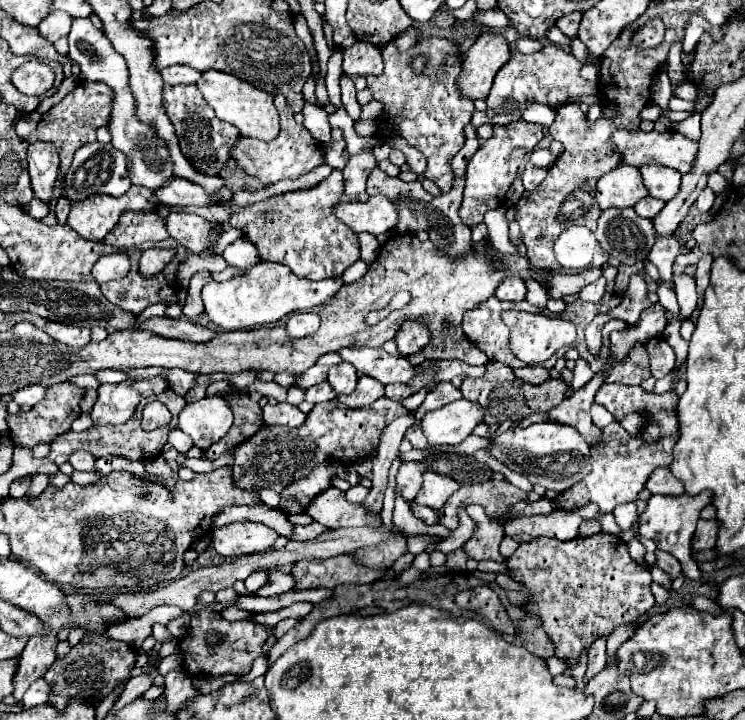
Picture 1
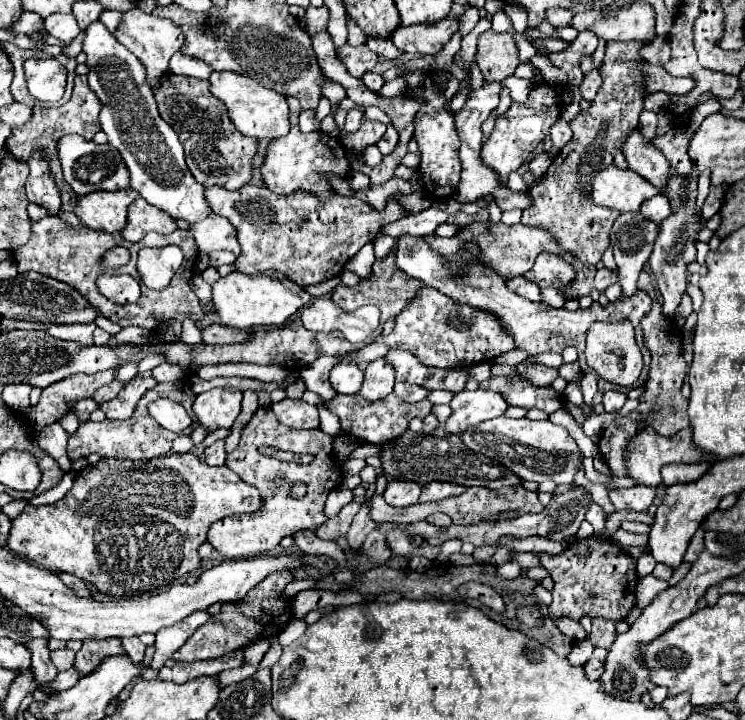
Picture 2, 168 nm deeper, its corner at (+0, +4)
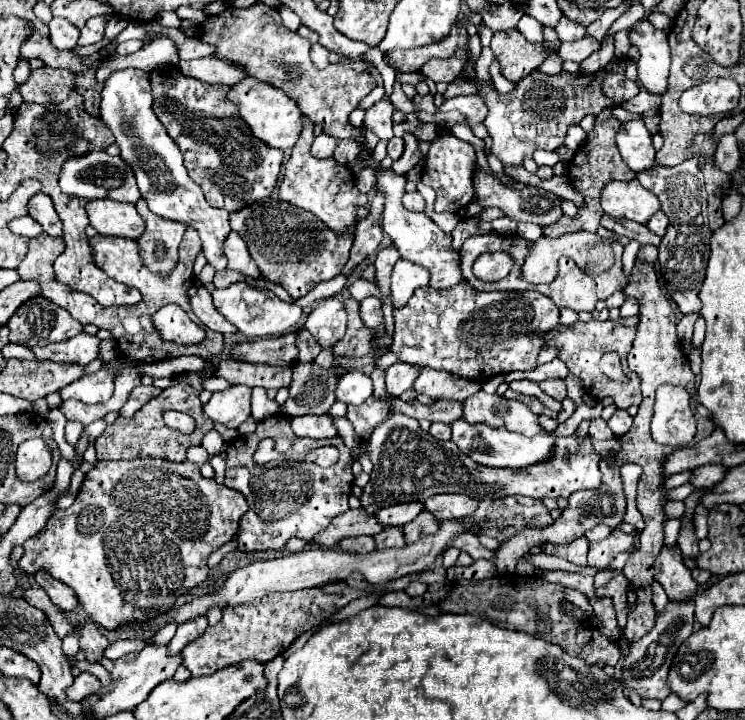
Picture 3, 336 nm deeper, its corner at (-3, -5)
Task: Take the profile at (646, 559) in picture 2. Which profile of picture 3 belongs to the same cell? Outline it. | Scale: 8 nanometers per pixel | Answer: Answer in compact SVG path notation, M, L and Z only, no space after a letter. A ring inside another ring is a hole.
M655 581L655 583L653 583L653 605L655 605L655 611L663 611L665 605L667 605L667 601L669 601L669 599L667 599L663 587Z

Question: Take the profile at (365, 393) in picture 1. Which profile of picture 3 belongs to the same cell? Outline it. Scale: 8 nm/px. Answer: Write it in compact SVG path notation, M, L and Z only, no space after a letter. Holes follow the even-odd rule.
M397 361L395 365L391 365L385 373L387 391L391 393L391 397L399 397L403 391L411 389L415 379L419 377L419 371L421 371L419 365L409 365L405 361Z

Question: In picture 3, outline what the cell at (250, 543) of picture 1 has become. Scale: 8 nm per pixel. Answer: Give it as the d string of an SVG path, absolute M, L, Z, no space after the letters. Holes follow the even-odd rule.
M273 415L259 421L257 431L253 435L241 435L227 445L227 469L225 469L225 485L229 489L239 491L247 503L249 511L241 517L237 543L243 551L263 551L263 549L283 549L289 537L301 537L311 541L315 533L321 533L333 517L345 513L349 509L349 493L353 485L353 457L345 447L341 437L334 439L307 439L297 437L291 429L291 419L283 415ZM271 437L277 443L279 453L309 453L311 449L334 445L341 451L341 457L335 465L323 469L315 463L295 463L289 455L281 455L277 461L267 465L257 465L253 461L255 447L262 439Z

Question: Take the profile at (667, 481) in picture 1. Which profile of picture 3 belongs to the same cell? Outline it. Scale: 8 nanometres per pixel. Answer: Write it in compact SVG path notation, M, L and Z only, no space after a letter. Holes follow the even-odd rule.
M707 463L707 465L701 465L693 471L691 475L691 483L697 487L697 489L703 489L703 487L713 487L717 483L723 481L727 473L727 467L723 467L721 463Z

